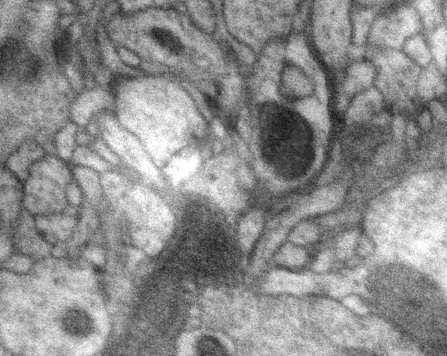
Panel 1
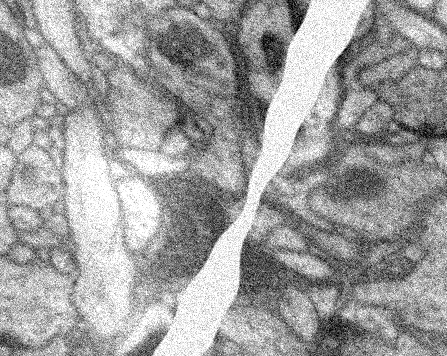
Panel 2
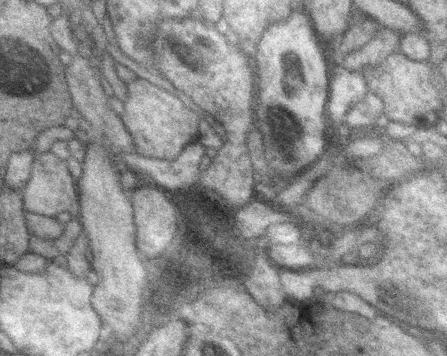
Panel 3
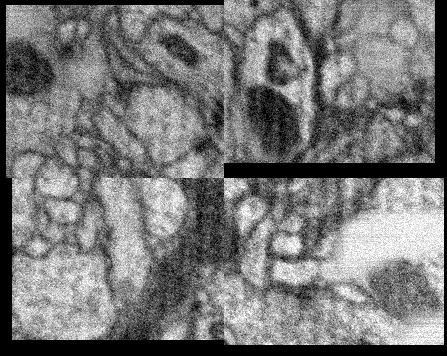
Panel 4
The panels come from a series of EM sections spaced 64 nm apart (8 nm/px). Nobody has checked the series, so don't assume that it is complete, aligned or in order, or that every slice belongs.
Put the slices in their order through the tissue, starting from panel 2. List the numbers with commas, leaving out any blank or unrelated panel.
2, 3, 4, 1

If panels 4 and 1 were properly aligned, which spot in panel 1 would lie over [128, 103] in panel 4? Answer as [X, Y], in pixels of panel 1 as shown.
[123, 99]

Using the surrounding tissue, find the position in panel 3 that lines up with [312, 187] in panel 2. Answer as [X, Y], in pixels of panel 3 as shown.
[304, 182]

